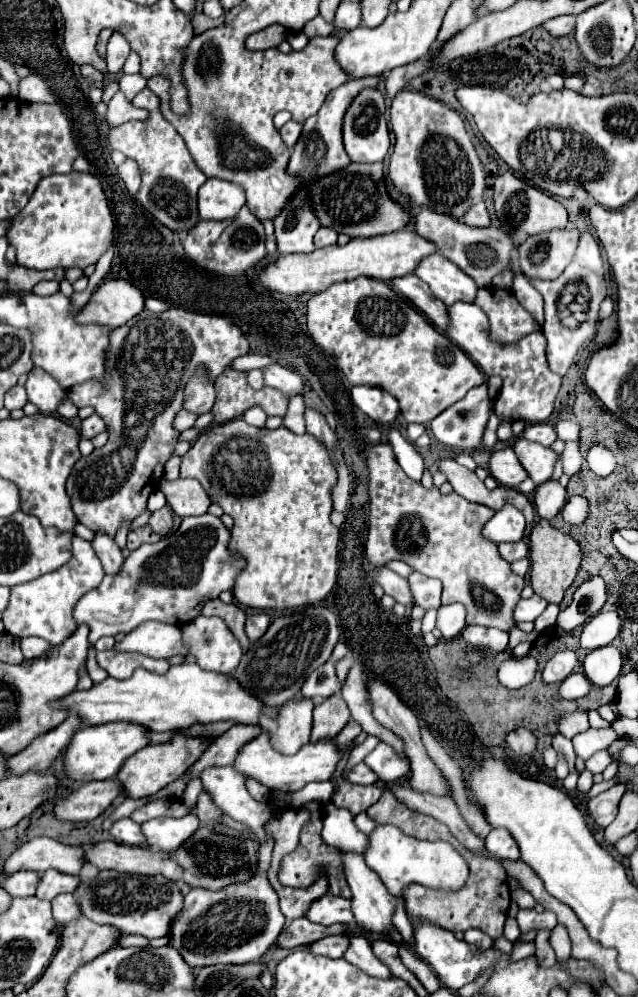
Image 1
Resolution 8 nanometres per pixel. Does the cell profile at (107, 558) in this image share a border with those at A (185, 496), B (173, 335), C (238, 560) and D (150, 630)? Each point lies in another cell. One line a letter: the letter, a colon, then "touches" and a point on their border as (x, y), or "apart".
A: apart
B: touches (106, 534)
C: touches (117, 570)
D: apart

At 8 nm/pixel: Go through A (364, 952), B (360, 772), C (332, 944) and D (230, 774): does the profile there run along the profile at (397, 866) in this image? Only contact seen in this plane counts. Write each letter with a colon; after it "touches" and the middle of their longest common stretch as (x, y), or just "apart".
A: apart
B: apart
C: apart
D: apart

